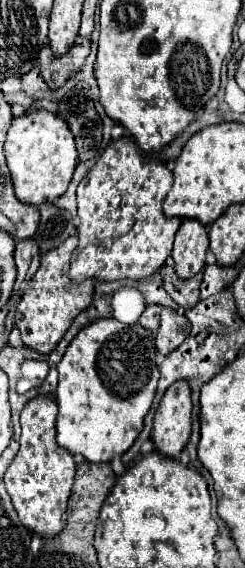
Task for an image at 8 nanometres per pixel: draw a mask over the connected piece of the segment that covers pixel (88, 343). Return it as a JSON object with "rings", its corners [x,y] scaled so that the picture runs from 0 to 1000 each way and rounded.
{"rings":[[[404,560],[322,581],[322,588],[273,609],[241,651],[241,680],[224,694],[224,708],[241,715],[233,729],[233,778],[273,789],[290,799],[331,799],[363,813],[453,813],[461,803],[494,803],[527,792],[584,754],[584,736],[600,732],[641,669],[649,648],[633,641],[641,613],[624,588],[551,570],[502,570],[478,560]]]}

